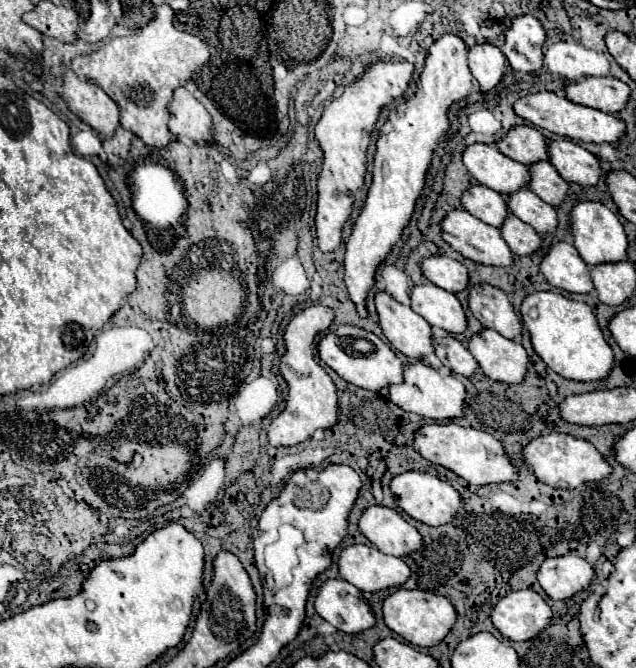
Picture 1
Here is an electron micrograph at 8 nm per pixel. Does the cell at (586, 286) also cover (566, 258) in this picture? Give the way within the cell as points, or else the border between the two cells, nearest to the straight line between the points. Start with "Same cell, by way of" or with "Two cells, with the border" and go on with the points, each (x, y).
Same cell, by way of (583, 285), (560, 269)

